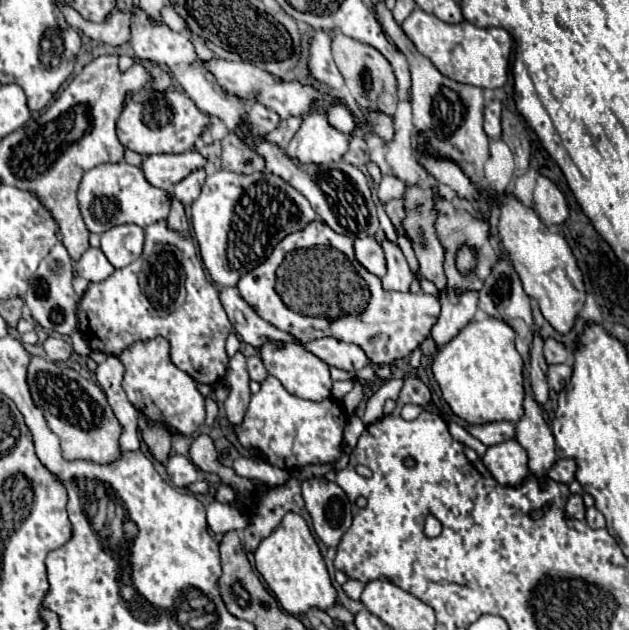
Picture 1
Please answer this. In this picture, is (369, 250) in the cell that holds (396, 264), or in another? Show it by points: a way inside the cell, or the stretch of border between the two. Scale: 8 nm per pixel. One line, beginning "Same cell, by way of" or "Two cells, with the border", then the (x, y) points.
Two cells, with the border (374, 236), (377, 239), (377, 242), (379, 242), (379, 244), (381, 245), (386, 260), (386, 274), (381, 279)

